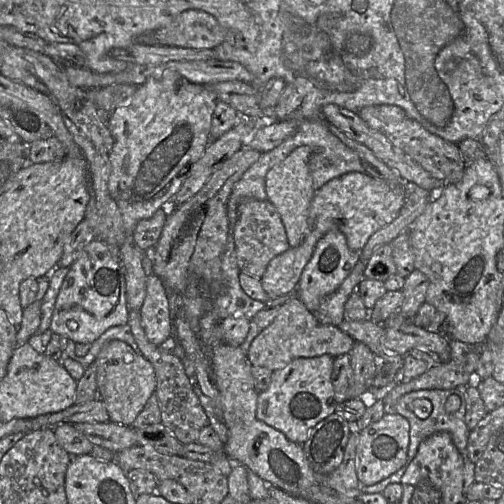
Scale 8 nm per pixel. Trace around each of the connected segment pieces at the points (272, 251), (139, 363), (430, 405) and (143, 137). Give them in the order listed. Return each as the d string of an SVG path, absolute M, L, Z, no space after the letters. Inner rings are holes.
M243 199L238 206L238 219L231 235L240 271L259 280L270 260L290 247L282 220L268 200Z
M112 340L105 344L94 363L98 399L104 403L110 421L132 426L133 421L155 391L156 375L153 365L142 353L136 353L131 346L121 340Z
M456 388L456 389L449 389L449 390L441 390L441 389L429 389L429 390L417 390L409 392L403 395L394 405L392 411L400 414L401 416L405 417L410 424L410 442L407 452L407 460L406 463L395 473L390 475L389 477L385 478L384 480L370 485L364 486L361 485L361 494L362 493L382 493L383 490L392 483L401 483L401 479L403 474L405 473L407 466L416 456L418 447L420 443L426 439L428 436L432 435L433 433L446 431L448 432L453 440L453 443L457 447L458 451L463 457L464 461L464 488L463 492L466 493L469 491L470 487L475 482L475 463L469 460L468 457L468 437L470 434L470 430L468 429L466 422L465 422L465 414L466 414L466 407L467 401L465 396L465 388ZM457 395L460 400L461 404L459 409L451 414L448 414L445 411L445 403L449 396Z
M166 69L159 78L151 77L138 86L135 93L118 106L107 119L113 138L110 152L111 172L108 191L122 217L126 240L120 247L120 261L124 267L126 299L130 311L140 311L146 296L147 275L142 266L144 255L134 242L133 232L140 220L148 219L160 208L169 208L172 198L183 185L191 166L200 159L210 141L212 117L217 104L214 92L206 85L194 84L174 70Z

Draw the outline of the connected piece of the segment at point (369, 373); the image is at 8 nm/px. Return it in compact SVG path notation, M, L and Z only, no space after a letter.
M356 341L349 352L352 373L349 379L347 399L359 398L373 386L376 375L375 355L368 346Z

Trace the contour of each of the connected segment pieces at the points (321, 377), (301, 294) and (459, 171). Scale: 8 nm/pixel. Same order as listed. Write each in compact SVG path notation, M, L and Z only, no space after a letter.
M328 354L298 358L273 371L267 389L259 392L257 419L281 431L290 441L304 444L310 430L335 412L336 402L331 382L334 359Z
M337 229L330 230L317 242L311 259L304 267L297 285L296 296L309 311L315 312L321 300L337 290L358 261L359 253L348 247L345 235Z
M387 104L373 105L363 107L357 114L371 129L382 133L406 161L413 161L444 185L455 184L462 179L466 165L457 144L430 133L419 122L407 116L402 108Z

